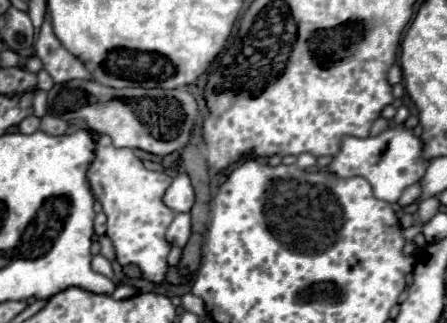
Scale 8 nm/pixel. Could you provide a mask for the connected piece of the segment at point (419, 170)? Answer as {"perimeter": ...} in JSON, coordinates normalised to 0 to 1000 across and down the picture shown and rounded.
{"perimeter":[[[893,331],[866,406],[817,430],[772,424],[758,480],[749,480],[736,511],[736,529],[758,548],[794,548],[794,542],[817,548],[834,579],[843,616],[857,616],[866,628],[888,628],[902,585],[937,567],[937,554],[955,523],[955,505],[942,492],[942,437],[924,418],[919,399],[902,393],[902,375],[911,362],[915,362],[911,331]]]}

